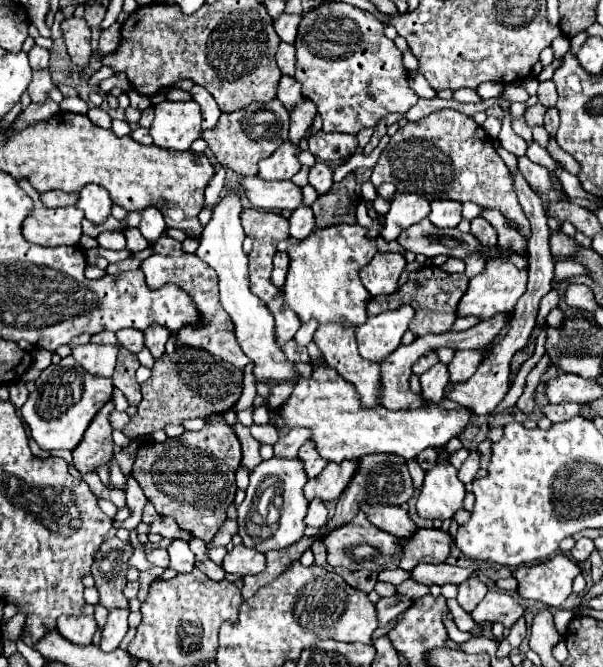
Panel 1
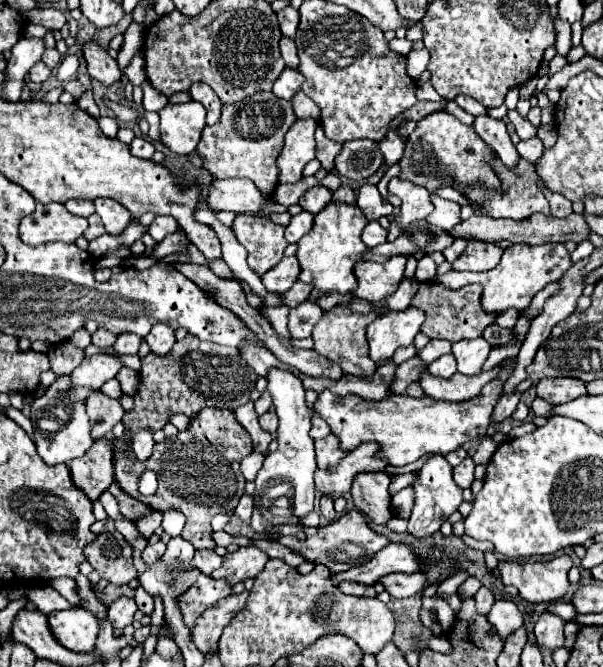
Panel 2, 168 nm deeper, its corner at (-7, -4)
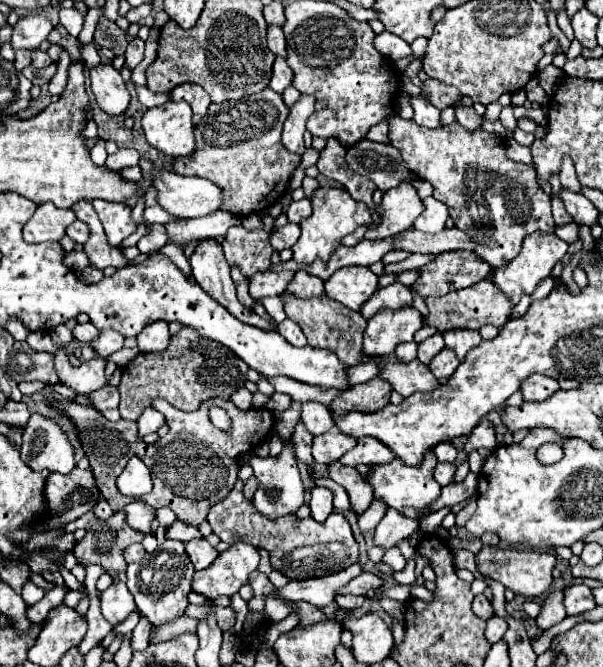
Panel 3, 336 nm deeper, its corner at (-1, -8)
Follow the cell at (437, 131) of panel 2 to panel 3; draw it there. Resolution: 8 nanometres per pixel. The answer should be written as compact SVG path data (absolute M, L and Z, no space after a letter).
M416 96L410 100L412 108L414 108L414 122L418 126L424 128L442 128L442 120L440 120L440 110L434 108L424 96Z

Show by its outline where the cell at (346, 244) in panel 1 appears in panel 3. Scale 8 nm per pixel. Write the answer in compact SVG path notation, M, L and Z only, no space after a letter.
M320 188L312 198L312 206L314 206L314 212L300 222L302 234L300 234L300 240L292 246L292 252L294 252L292 260L304 266L310 266L314 260L328 262L344 236L352 234L362 224L366 226L372 224L368 206L364 202L354 200L344 188Z

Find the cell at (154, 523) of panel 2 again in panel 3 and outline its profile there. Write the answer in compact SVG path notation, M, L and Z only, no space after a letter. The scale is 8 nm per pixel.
M116 512L110 520L98 520L86 530L86 536L74 548L74 556L82 566L98 564L110 574L126 572L124 550L134 542L142 542L142 538L144 532L130 528L124 512Z

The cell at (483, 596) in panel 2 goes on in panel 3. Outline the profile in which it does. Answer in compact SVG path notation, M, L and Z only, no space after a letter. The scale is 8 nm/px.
M478 594L472 602L472 610L476 616L480 616L482 620L488 620L492 614L494 614L494 608L492 608L492 602L484 596L484 594Z

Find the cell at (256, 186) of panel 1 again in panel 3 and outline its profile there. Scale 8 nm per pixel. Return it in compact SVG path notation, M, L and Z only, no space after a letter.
M162 170L152 184L158 188L158 204L178 218L208 216L224 204L222 188L206 178L188 178Z

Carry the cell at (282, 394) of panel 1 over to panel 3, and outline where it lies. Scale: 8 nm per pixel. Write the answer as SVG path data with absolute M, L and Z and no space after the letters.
M292 436L284 442L284 448L280 452L280 456L268 456L268 458L260 458L260 456L252 456L252 470L254 476L258 480L258 490L254 492L254 506L256 510L270 518L270 520L278 520L282 516L290 516L296 514L298 508L304 504L304 484L300 478L300 470L296 464L296 444L292 440Z

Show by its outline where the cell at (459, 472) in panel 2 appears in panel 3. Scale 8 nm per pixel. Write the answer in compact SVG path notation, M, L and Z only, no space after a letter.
M438 462L438 468L434 470L434 478L438 480L440 486L448 486L454 482L454 472L456 472L456 464Z

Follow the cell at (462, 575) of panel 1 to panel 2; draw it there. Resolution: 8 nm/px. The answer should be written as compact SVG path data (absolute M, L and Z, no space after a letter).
M394 572L394 574L382 576L378 582L386 588L386 592L392 598L408 598L424 590L424 576L420 572L412 572L412 574Z

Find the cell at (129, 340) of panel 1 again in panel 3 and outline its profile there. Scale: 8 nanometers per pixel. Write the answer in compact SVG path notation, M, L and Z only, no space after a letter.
M100 330L100 336L92 342L92 346L98 356L108 356L124 346L124 336L114 330Z

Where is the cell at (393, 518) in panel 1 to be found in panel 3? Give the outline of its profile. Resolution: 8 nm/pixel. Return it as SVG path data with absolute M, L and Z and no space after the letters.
M338 462L330 464L328 466L328 474L334 482L338 482L340 486L344 486L344 490L348 492L350 496L350 504L352 504L352 510L360 516L368 506L370 502L374 500L374 488L370 486L370 482L356 470L356 468L350 468L350 466L342 466Z

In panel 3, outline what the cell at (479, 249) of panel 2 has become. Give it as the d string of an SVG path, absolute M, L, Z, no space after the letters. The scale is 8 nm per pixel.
M454 250L438 254L436 260L430 262L428 266L422 266L420 272L422 276L414 284L414 288L422 298L428 298L468 288L484 280L492 272L492 266L474 252Z

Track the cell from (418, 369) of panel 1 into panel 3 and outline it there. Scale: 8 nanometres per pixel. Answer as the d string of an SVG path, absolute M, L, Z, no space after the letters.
M372 378L364 384L356 384L350 390L344 390L344 394L338 400L334 400L330 410L332 412L350 412L350 410L374 412L384 408L390 402L390 392L392 392L392 386L386 380Z

